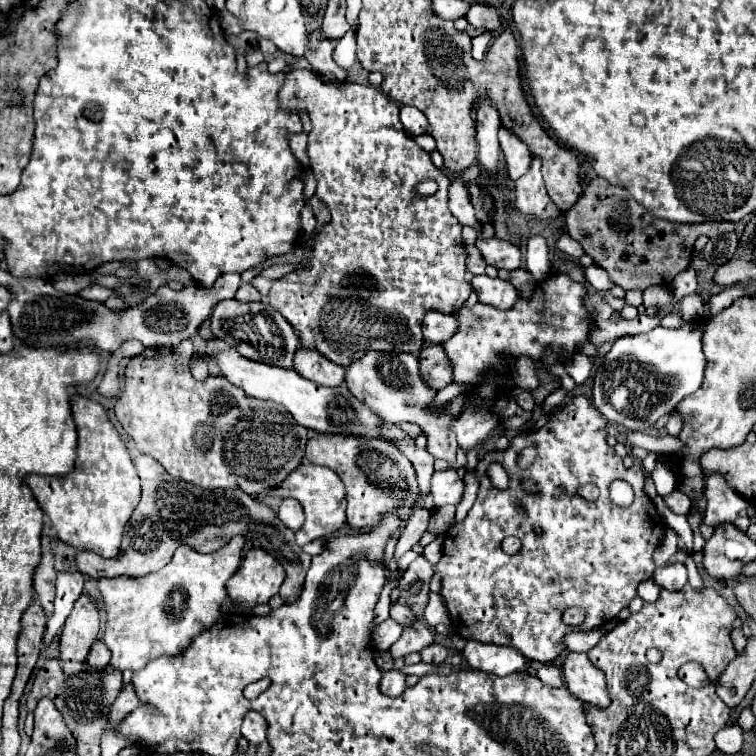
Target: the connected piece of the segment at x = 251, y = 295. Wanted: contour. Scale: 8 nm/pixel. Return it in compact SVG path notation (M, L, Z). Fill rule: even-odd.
M242 283L234 297L236 297L238 301L260 301L260 293L258 293L258 289L254 289L250 283Z

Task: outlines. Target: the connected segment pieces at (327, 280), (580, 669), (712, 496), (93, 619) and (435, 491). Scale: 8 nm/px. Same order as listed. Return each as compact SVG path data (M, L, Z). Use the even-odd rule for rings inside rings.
M296 69L286 73L284 85L278 91L278 99L280 99L280 107L286 111L308 111L310 121L312 121L312 131L308 135L308 159L310 159L310 169L316 177L316 197L328 207L330 211L330 221L324 223L314 239L314 245L310 247L310 261L308 267L300 267L296 271L286 273L280 279L272 281L270 293L268 293L268 303L282 313L294 329L298 329L302 343L306 343L306 347L314 347L318 351L322 351L322 355L326 355L328 359L332 359L334 363L348 367L354 359L360 359L362 355L366 355L366 351L408 351L408 353L418 353L420 347L424 345L422 339L422 317L426 315L426 311L436 309L442 313L452 313L454 309L458 309L470 295L470 283L464 281L464 273L466 273L466 251L464 251L464 241L462 241L462 225L458 223L458 219L450 213L448 209L448 185L450 179L444 171L436 169L430 155L404 131L402 121L400 121L400 107L390 101L380 89L372 87L372 85L356 85L356 83L330 83L324 81L320 75L316 75L310 69ZM424 179L432 179L438 183L438 191L434 195L428 197L420 197L414 193L414 187L424 181Z
M566 651L562 675L564 675L566 687L570 689L570 693L574 697L578 697L580 701L592 703L596 707L608 707L610 705L604 673L598 671L598 667L594 667L590 663L586 653Z
M720 473L706 475L704 497L706 497L704 523L710 527L716 527L720 523L732 523L748 507L746 499L738 495L738 491L730 489Z
M82 593L66 619L62 631L64 635L60 635L60 659L62 667L66 669L66 675L84 671L84 661L90 647L96 641L98 625L100 625L98 607L86 593Z
M446 469L446 471L436 471L432 477L432 499L434 507L442 505L458 505L462 499L464 491L464 481L458 477L456 469Z

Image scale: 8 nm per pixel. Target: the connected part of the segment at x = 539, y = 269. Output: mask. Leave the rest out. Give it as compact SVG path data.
M536 235L528 239L528 249L526 249L526 269L536 281L546 279L550 273L550 249L544 237Z

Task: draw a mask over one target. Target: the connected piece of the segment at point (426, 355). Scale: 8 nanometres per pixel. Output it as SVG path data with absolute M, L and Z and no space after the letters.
M424 345L418 355L418 365L422 381L434 391L446 387L452 379L450 361L446 359L442 345Z

